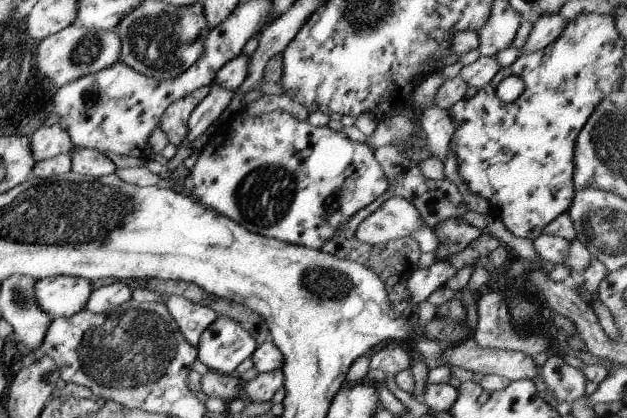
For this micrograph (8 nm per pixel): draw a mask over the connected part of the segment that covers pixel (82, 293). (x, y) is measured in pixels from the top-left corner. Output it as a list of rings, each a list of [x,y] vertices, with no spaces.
[[[54,276],[34,283],[36,305],[52,320],[71,317],[83,310],[91,292],[90,281],[72,276]]]

